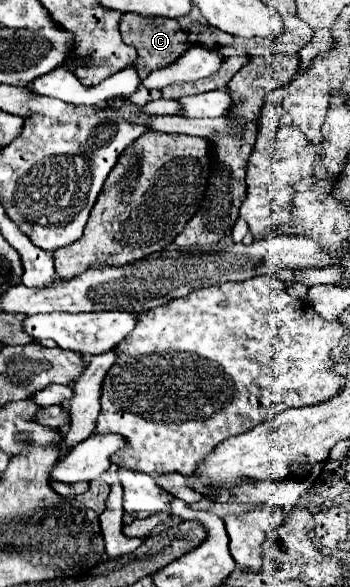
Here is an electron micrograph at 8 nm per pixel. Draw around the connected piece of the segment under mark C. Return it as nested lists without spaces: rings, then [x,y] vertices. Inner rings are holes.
[[[139,16],[139,20],[133,24],[133,30],[131,30],[131,22],[127,22],[127,26],[123,24],[125,22],[119,24],[121,36],[127,34],[125,42],[129,46],[133,44],[137,50],[137,62],[133,64],[133,68],[137,70],[139,80],[145,80],[149,72],[171,64],[189,48],[181,20],[151,18],[145,24]],[[131,32],[135,42],[131,42]]]

